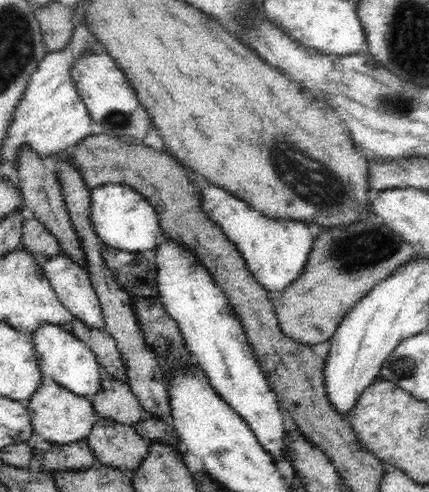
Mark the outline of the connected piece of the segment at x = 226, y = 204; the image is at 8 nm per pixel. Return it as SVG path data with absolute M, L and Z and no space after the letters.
M207 182L207 187L200 189L199 196L201 210L223 230L225 237L237 246L249 273L268 292L285 291L285 287L289 287L289 283L293 283L301 275L316 239L309 229L309 224L293 219L273 219L213 183Z

